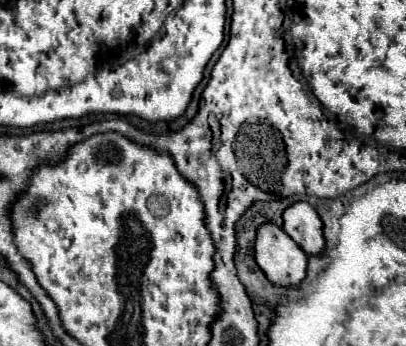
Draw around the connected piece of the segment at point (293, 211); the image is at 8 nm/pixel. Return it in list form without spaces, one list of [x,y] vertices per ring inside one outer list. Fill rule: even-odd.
[[[305,200],[293,202],[285,212],[283,212],[283,230],[299,242],[303,252],[315,256],[323,250],[325,240],[323,240],[323,222],[319,220],[315,208],[307,204]]]

